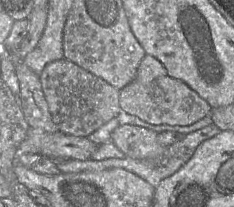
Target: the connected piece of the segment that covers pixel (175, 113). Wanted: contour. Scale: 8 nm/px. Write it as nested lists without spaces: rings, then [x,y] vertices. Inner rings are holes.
[[[169,76],[150,83],[133,81],[119,90],[119,107],[122,112],[133,115],[152,125],[192,125],[211,113],[211,107],[185,83]]]

